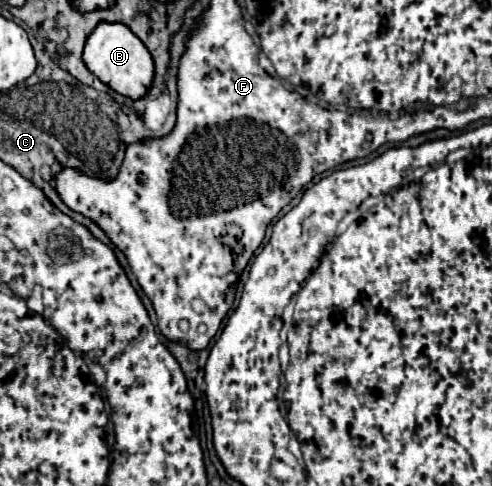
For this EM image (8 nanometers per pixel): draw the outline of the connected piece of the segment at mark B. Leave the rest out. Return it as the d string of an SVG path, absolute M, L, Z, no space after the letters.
M101 22L93 30L93 34L87 38L83 62L111 90L115 90L131 100L143 98L153 84L153 76L155 76L153 58L151 58L149 50L145 50L145 44L125 24Z

